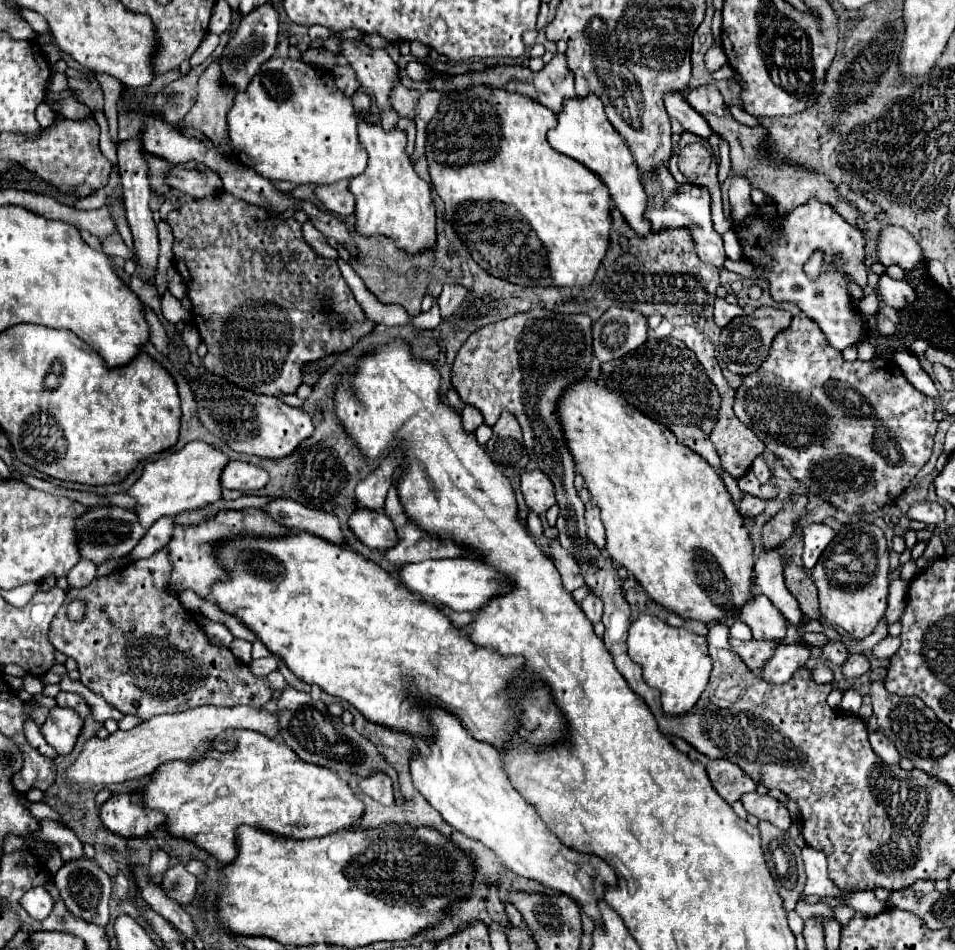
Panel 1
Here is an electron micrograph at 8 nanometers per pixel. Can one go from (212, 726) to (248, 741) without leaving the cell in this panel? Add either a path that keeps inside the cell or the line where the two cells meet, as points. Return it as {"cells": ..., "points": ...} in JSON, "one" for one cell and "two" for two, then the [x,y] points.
{"cells":"two","points":[[206,754],[212,749],[218,751],[218,753],[232,753],[232,751],[237,749],[235,732],[243,730],[252,730],[269,738],[276,738]]}

